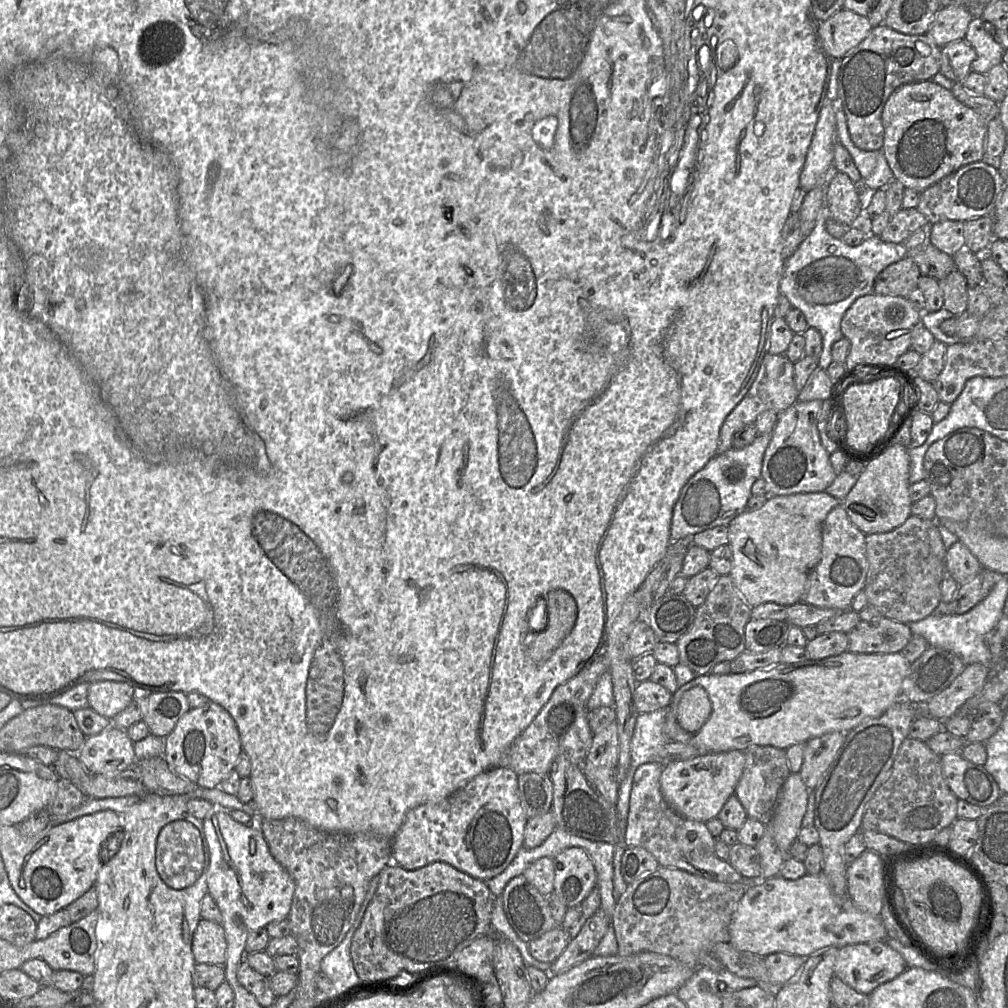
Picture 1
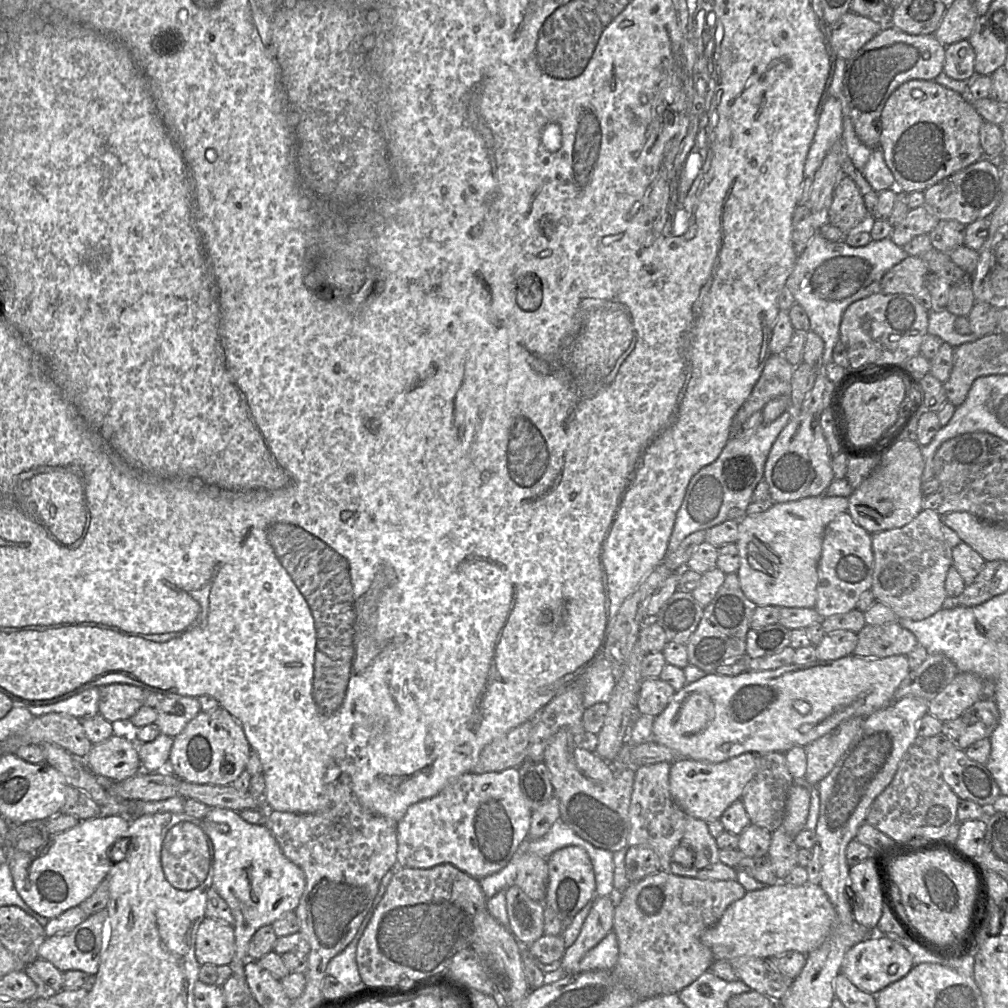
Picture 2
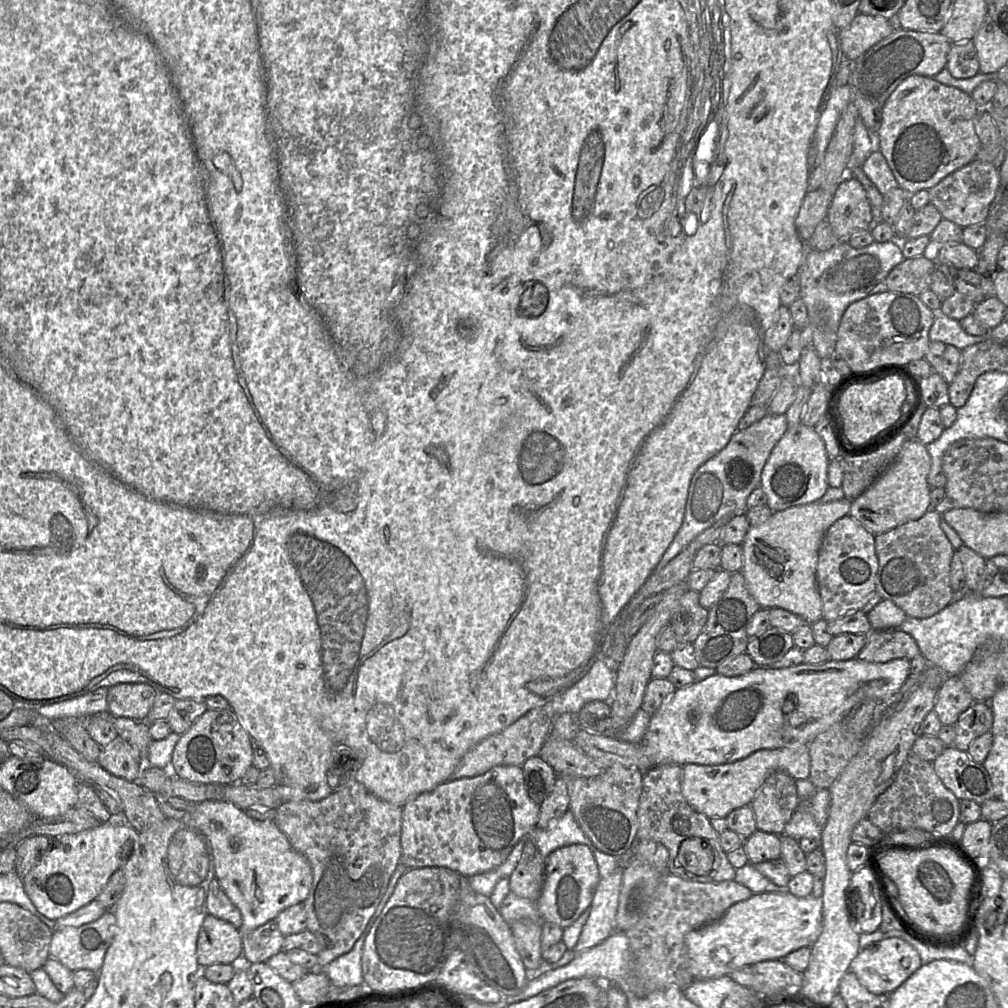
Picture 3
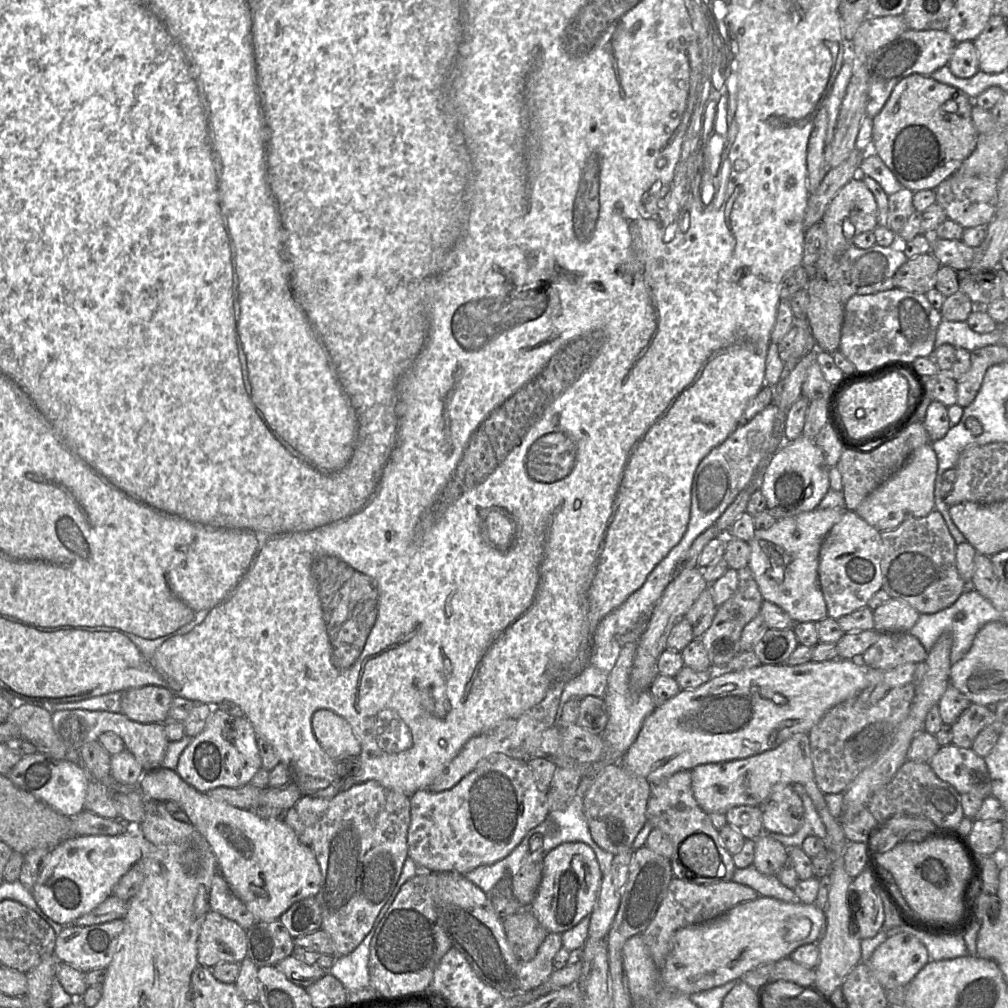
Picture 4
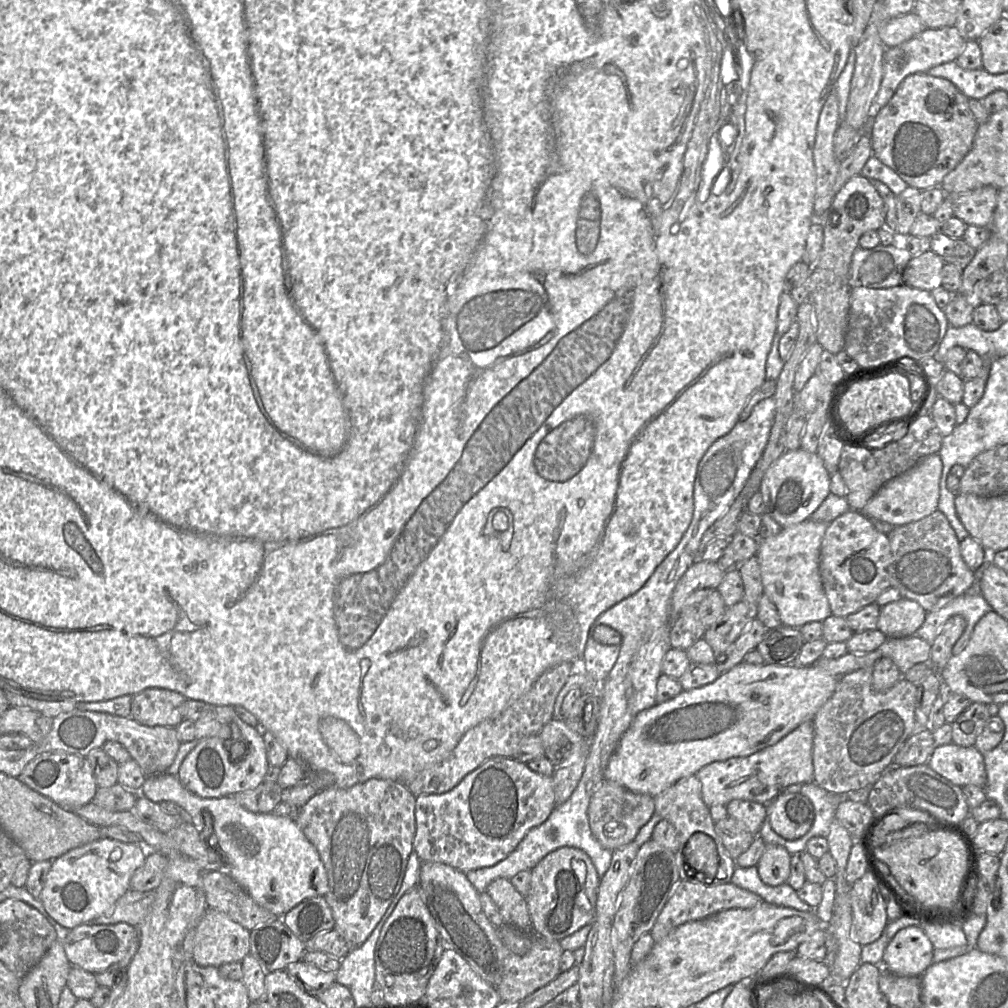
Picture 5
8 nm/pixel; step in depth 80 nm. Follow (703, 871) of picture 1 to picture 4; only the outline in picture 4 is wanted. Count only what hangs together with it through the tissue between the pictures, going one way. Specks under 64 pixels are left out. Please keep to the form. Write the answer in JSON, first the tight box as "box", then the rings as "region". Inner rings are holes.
{"box":[646,771,736,885],"region":[[[680,771],[670,777],[650,784],[650,794],[646,809],[647,822],[653,829],[659,829],[669,838],[673,846],[673,854],[670,859],[674,877],[697,885],[711,885],[732,881],[736,866],[732,855],[722,844],[719,831],[716,830],[709,815],[703,811],[696,802],[691,785],[689,771]],[[703,833],[709,836],[715,843],[721,857],[722,875],[714,878],[699,877],[684,866],[679,858],[679,848],[686,838],[693,834]]]}

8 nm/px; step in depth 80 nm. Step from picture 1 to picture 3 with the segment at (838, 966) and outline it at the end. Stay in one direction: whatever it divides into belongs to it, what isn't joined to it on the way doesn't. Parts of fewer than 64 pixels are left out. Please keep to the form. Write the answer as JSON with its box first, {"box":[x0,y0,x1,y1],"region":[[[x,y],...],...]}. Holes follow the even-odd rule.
{"box":[850,938,922,997],"region":[[[889,938],[875,942],[860,950],[850,964],[859,982],[871,993],[886,997],[900,987],[914,972],[922,966],[917,950],[901,938]]]}

